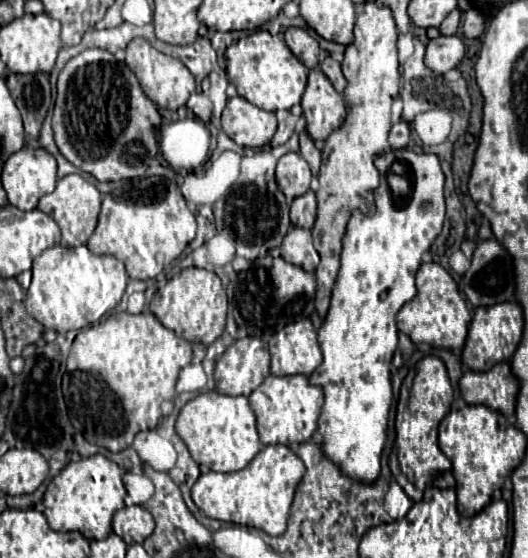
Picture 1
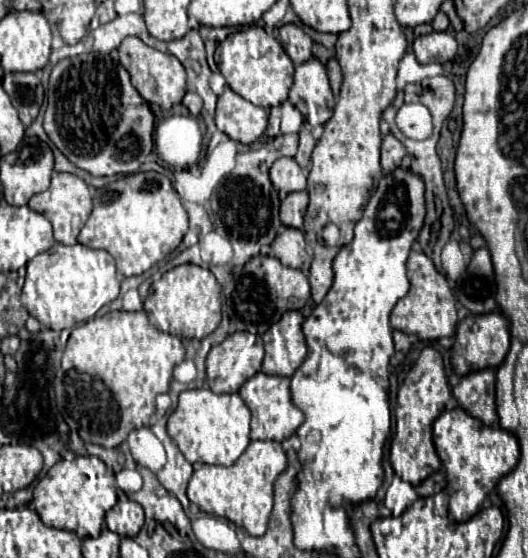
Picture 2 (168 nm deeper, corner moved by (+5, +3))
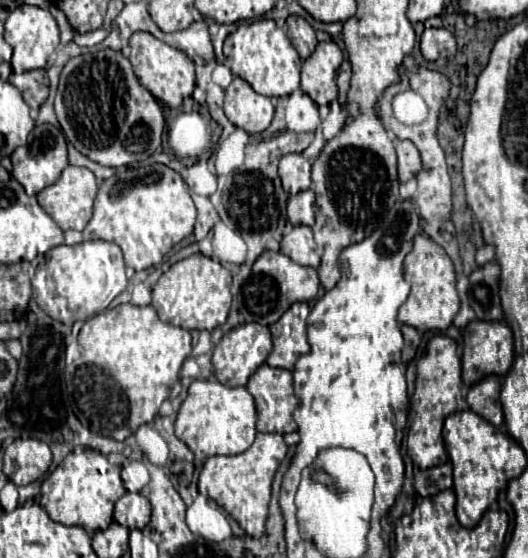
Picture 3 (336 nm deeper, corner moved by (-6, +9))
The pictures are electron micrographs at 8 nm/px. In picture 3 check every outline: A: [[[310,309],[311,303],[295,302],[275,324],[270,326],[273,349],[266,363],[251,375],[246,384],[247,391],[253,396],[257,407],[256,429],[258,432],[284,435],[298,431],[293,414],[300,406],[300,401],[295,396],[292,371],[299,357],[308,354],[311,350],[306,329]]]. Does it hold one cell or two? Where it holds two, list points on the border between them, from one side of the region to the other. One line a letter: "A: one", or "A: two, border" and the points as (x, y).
A: two, border (266, 363), (279, 367), (291, 371)

